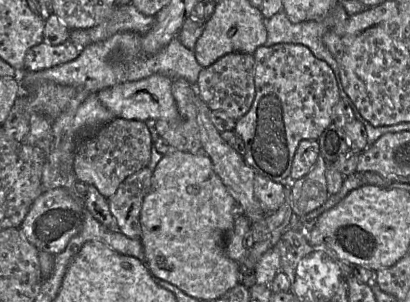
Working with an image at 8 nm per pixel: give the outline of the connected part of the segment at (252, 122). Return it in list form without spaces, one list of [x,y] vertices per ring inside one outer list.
[[[276,44],[261,46],[254,54],[255,98],[250,110],[236,120],[234,132],[245,144],[244,161],[256,174],[285,185],[290,176],[297,147],[302,140],[317,140],[333,122],[333,108],[341,100],[335,75],[328,64],[317,59],[303,45]]]

